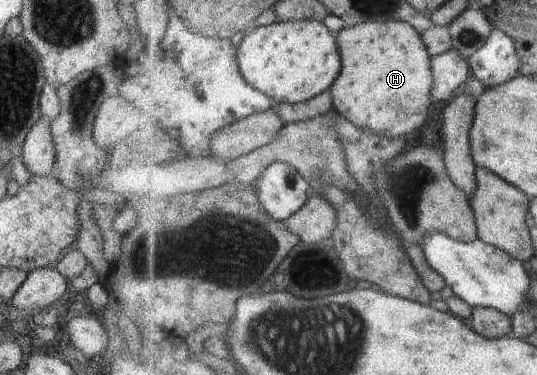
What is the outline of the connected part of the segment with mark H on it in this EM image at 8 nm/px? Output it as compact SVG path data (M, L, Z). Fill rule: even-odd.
M390 20L367 21L354 27L345 26L335 35L343 65L336 83L330 88L332 106L336 111L365 132L401 137L423 129L429 119L429 107L435 83L432 57L425 46L422 34L407 21Z

